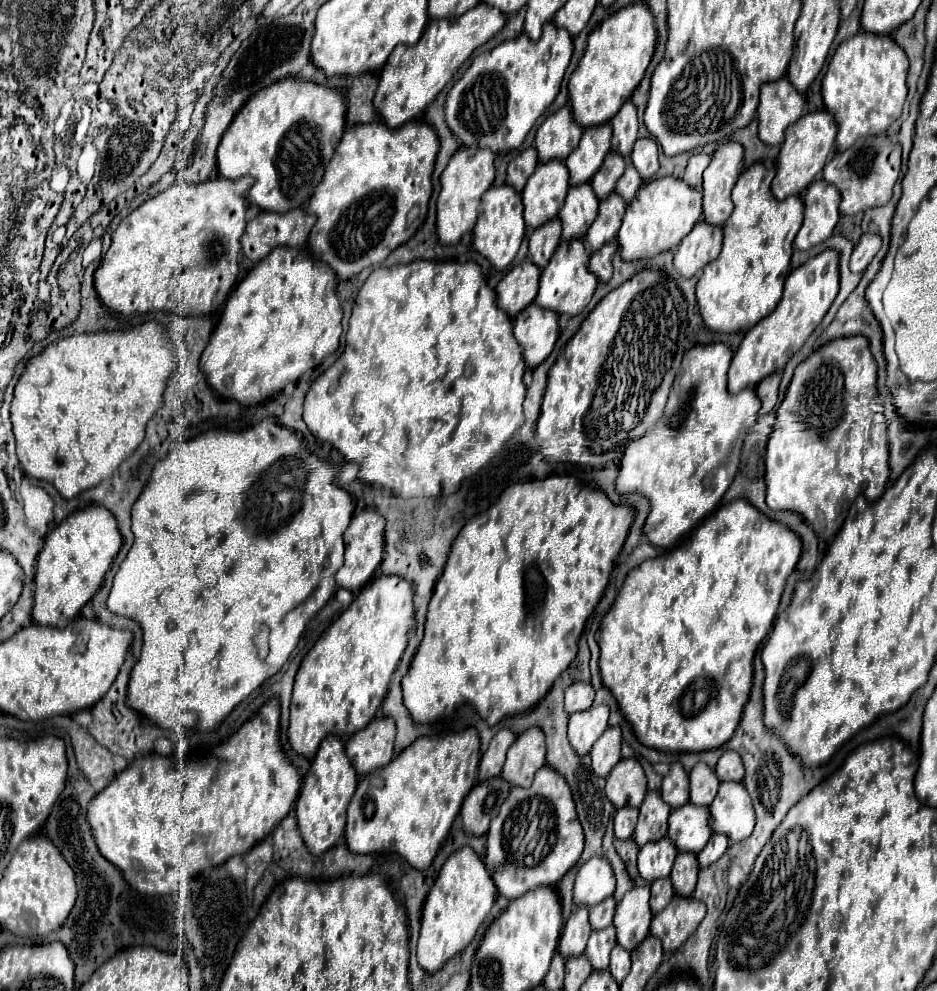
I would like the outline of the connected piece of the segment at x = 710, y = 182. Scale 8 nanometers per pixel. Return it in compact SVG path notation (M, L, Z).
M737 142L719 146L703 172L703 216L707 224L723 226L733 212L731 188L743 170L745 148Z

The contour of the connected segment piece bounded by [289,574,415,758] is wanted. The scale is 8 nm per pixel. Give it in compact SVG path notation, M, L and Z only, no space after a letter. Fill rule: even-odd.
M379 576L365 584L355 596L349 608L331 624L331 628L317 640L317 644L303 658L301 668L295 676L293 700L291 700L291 722L289 722L289 744L301 756L315 756L319 742L327 734L353 734L375 718L379 704L387 694L389 680L401 662L407 648L409 634L415 628L413 608L413 584L401 576Z

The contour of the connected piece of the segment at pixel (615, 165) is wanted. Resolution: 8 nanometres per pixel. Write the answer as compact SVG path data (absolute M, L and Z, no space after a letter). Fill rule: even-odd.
M613 150L605 156L605 162L601 164L601 168L597 170L597 174L593 176L593 182L591 182L599 200L607 198L615 190L615 184L623 176L627 162L629 160L625 156L621 156L619 152L613 152Z

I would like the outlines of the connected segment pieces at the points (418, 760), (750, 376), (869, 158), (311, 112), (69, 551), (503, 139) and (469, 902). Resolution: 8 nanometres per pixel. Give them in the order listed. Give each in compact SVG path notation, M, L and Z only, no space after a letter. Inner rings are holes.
M469 726L461 732L447 732L439 736L421 736L409 748L405 748L399 756L395 756L385 768L377 768L369 776L359 780L359 786L347 808L347 848L353 854L373 854L373 852L395 852L405 858L413 868L427 870L441 846L447 838L449 828L459 814L461 802L467 792L473 788L473 780L477 774L481 758L479 732Z
M825 250L807 260L799 268L791 270L785 280L783 296L777 308L757 322L741 340L739 350L733 356L729 368L729 392L737 394L743 388L755 388L767 374L783 370L787 360L805 344L809 334L819 326L839 288L839 256L833 250Z
M867 136L857 140L845 152L837 152L823 168L823 180L835 184L841 192L841 214L855 216L875 206L885 206L891 200L893 184L899 178L901 170L901 146L889 136Z
M289 78L289 80L279 80L277 84L271 84L271 86L265 86L261 88L261 92L257 92L243 108L241 112L235 116L233 124L229 126L229 130L225 132L225 136L221 138L221 144L217 148L217 168L219 168L219 174L223 174L225 178L229 180L235 180L235 178L241 178L241 176L253 176L255 178L255 184L253 188L247 192L247 198L251 204L259 206L261 210L269 210L269 212L287 212L289 208L301 208L309 202L313 190L317 188L317 184L321 182L321 176L325 172L325 166L329 164L329 160L333 158L333 152L343 136L343 130L345 130L345 96L341 96L341 88L327 88L327 86L321 86L321 84L315 84L313 80L301 80L301 78Z
M87 506L57 524L45 536L45 546L37 556L33 622L41 626L65 626L77 618L79 610L101 588L119 548L121 534L117 532L117 520L103 506Z
M545 24L537 42L521 34L497 48L479 54L451 88L445 102L445 120L463 146L473 142L493 152L519 148L527 132L541 118L555 96L573 54L573 40L565 28Z
M469 846L455 850L445 860L423 906L421 936L417 946L417 960L421 968L433 974L455 954L465 950L473 942L481 922L487 918L495 900L497 886L493 884L493 872L489 872L487 864Z

